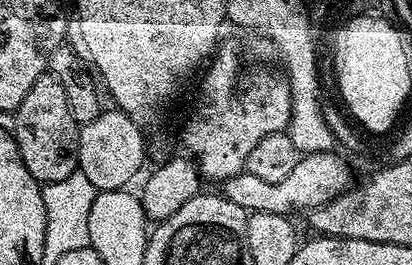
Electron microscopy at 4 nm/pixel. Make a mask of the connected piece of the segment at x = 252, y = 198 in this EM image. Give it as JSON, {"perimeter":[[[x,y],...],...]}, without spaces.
{"perimeter":[[[334,151],[300,155],[297,166],[293,166],[282,182],[265,182],[245,170],[241,171],[233,178],[222,181],[221,195],[236,206],[246,208],[248,213],[268,212],[286,216],[292,211],[290,208],[320,208],[322,204],[328,204],[342,192],[348,191],[353,184],[350,166],[335,155]]]}

